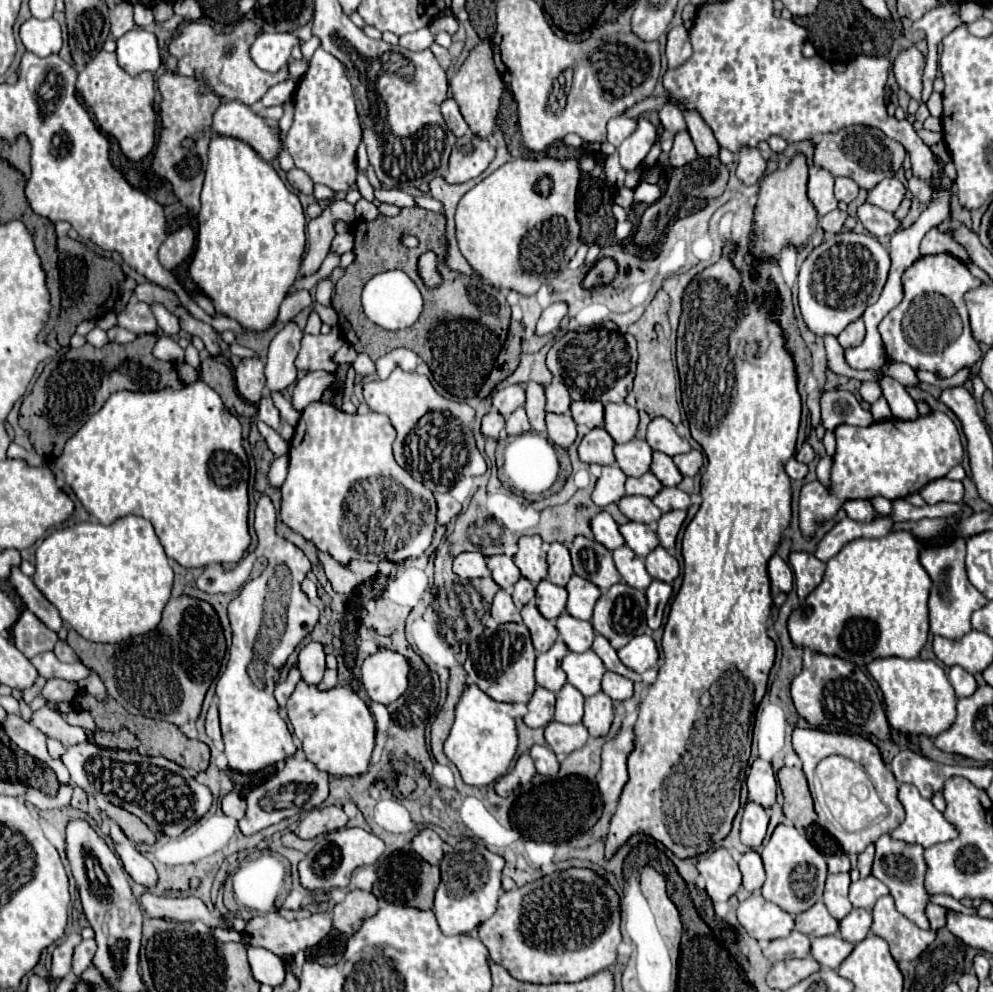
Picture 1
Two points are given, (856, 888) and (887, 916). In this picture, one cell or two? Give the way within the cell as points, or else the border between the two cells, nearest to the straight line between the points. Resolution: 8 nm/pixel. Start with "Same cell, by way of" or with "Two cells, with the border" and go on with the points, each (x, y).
Two cells, with the border (872, 913), (874, 906), (876, 905), (876, 902), (882, 896), (888, 895), (889, 893)

